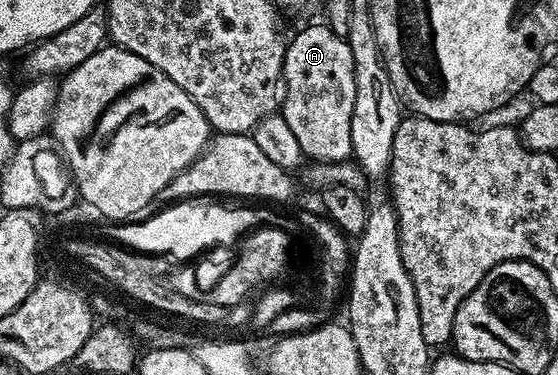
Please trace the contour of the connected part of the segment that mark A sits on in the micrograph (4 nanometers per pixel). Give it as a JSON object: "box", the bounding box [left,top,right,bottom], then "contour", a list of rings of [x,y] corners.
{"box":[279,24,355,162],"contour":[[[328,24],[321,26],[305,26],[294,38],[288,39],[285,47],[285,59],[283,60],[283,97],[279,102],[279,112],[287,120],[291,133],[295,140],[299,140],[299,148],[305,154],[306,159],[313,162],[348,162],[353,158],[353,145],[351,144],[351,116],[355,112],[355,64],[351,60],[351,48],[348,41],[342,35],[337,34]]]}

